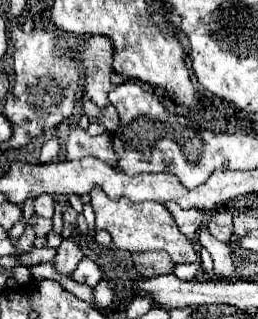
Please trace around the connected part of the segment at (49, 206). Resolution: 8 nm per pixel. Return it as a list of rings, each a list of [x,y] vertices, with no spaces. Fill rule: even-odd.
[[[40,195],[40,197],[34,197],[34,213],[40,215],[40,217],[52,217],[54,213],[54,199],[52,195]]]

